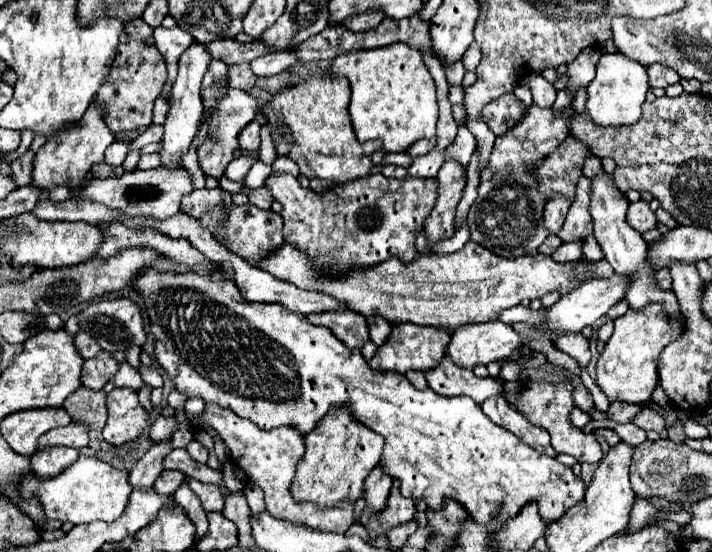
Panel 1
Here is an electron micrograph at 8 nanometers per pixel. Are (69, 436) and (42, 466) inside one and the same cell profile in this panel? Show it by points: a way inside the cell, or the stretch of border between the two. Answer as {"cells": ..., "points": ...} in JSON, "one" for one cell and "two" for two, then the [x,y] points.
{"cells":"two","points":[[37,451],[51,446],[66,446],[79,449]]}

